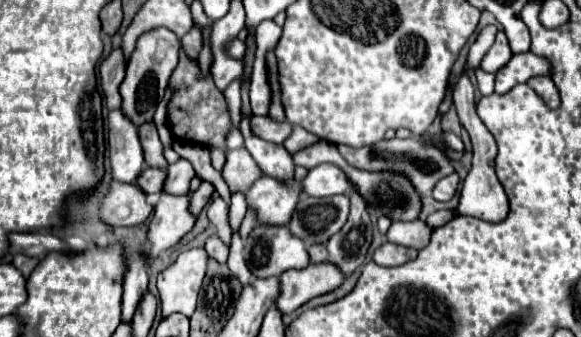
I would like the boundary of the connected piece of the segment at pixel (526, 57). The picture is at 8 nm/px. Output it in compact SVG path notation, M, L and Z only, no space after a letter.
M532 52L514 54L510 62L496 72L496 92L506 94L518 82L526 82L528 78L538 74L548 74L548 70L550 70L548 62Z

